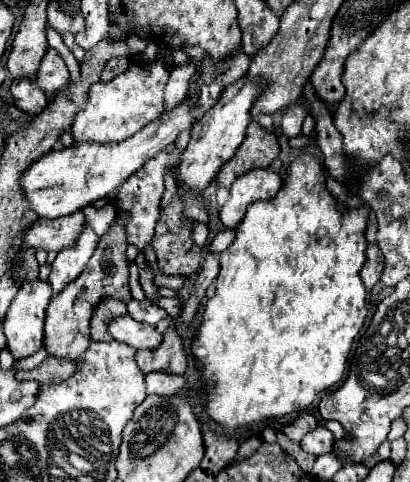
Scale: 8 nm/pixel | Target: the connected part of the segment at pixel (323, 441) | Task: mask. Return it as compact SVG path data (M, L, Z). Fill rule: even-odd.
M317 427L315 431L309 431L303 439L301 439L301 449L307 453L313 453L315 457L331 453L333 451L333 433L325 427Z

